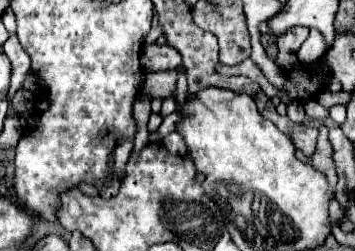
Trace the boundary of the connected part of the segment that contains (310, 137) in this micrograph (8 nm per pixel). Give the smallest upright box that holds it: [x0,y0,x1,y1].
[290,126,318,158]

